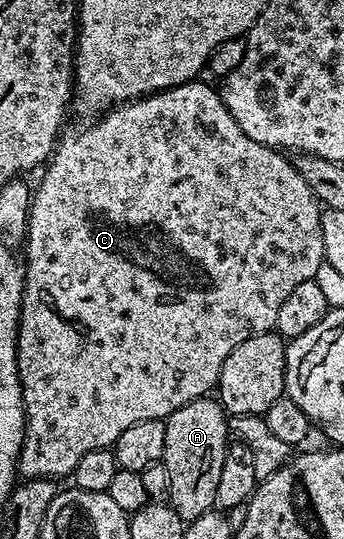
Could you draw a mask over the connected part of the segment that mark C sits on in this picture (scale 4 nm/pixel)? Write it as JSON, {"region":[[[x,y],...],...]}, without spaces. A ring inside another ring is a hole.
{"region":[[[199,79],[190,80],[187,84],[179,84],[169,88],[167,92],[153,92],[150,96],[141,96],[139,100],[130,100],[115,105],[107,109],[99,118],[93,119],[96,120],[93,124],[88,124],[85,128],[78,129],[77,132],[65,131],[59,137],[58,143],[43,169],[45,172],[44,177],[40,180],[40,185],[35,185],[32,209],[28,211],[28,234],[26,243],[23,245],[23,248],[25,247],[25,257],[23,256],[24,293],[20,303],[20,325],[16,335],[16,362],[22,388],[22,402],[24,403],[24,441],[18,461],[18,472],[21,477],[30,480],[61,478],[60,476],[71,477],[78,462],[85,454],[90,454],[90,450],[111,449],[115,445],[118,434],[122,434],[122,430],[127,430],[128,427],[134,426],[138,422],[165,421],[170,414],[174,414],[174,410],[186,406],[186,402],[207,397],[211,393],[208,391],[211,388],[213,391],[219,385],[222,362],[226,362],[226,358],[230,358],[230,350],[234,350],[234,346],[242,346],[242,342],[246,342],[246,338],[250,338],[254,334],[273,331],[276,327],[278,309],[281,308],[282,302],[286,302],[286,297],[294,291],[294,286],[302,286],[302,282],[315,280],[318,266],[322,266],[326,262],[324,247],[322,246],[322,226],[320,225],[322,205],[310,190],[310,186],[306,186],[304,175],[293,166],[291,159],[283,151],[262,146],[258,142],[254,142],[254,138],[246,138],[246,134],[242,134],[242,126],[238,126],[238,122],[234,122],[234,114],[230,114],[230,110],[226,110],[219,91],[215,87],[211,88],[208,84],[200,83]]]}

